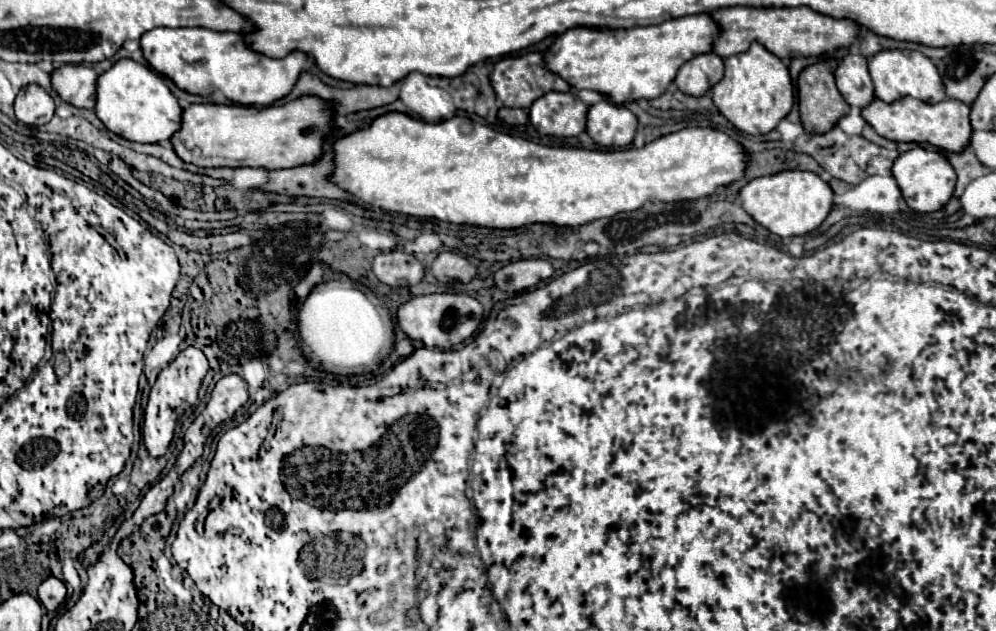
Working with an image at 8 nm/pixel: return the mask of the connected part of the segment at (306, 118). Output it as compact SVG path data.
M299 97L287 105L269 107L193 103L183 109L183 127L171 135L169 143L179 159L197 167L289 169L321 155L323 139L333 133L329 119L327 103L317 97Z

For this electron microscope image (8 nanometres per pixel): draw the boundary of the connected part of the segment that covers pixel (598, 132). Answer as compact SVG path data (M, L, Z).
M599 101L587 111L587 133L603 147L627 147L637 131L637 117L611 101Z

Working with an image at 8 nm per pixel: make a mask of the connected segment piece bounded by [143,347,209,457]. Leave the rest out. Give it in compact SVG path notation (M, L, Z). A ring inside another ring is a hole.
M187 347L159 373L155 385L151 387L149 401L145 407L145 417L143 417L143 443L151 457L165 455L173 439L175 425L185 410L197 401L197 391L207 371L209 371L209 365L203 351L197 347Z

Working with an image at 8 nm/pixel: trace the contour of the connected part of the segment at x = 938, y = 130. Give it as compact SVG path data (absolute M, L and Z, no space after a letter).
M903 97L891 105L887 105L881 99L871 101L867 107L863 107L861 115L863 119L885 139L891 141L907 141L907 143L929 143L943 151L961 153L963 147L969 145L971 139L971 123L969 123L969 105L957 99L945 99L941 103L923 103L913 97Z

